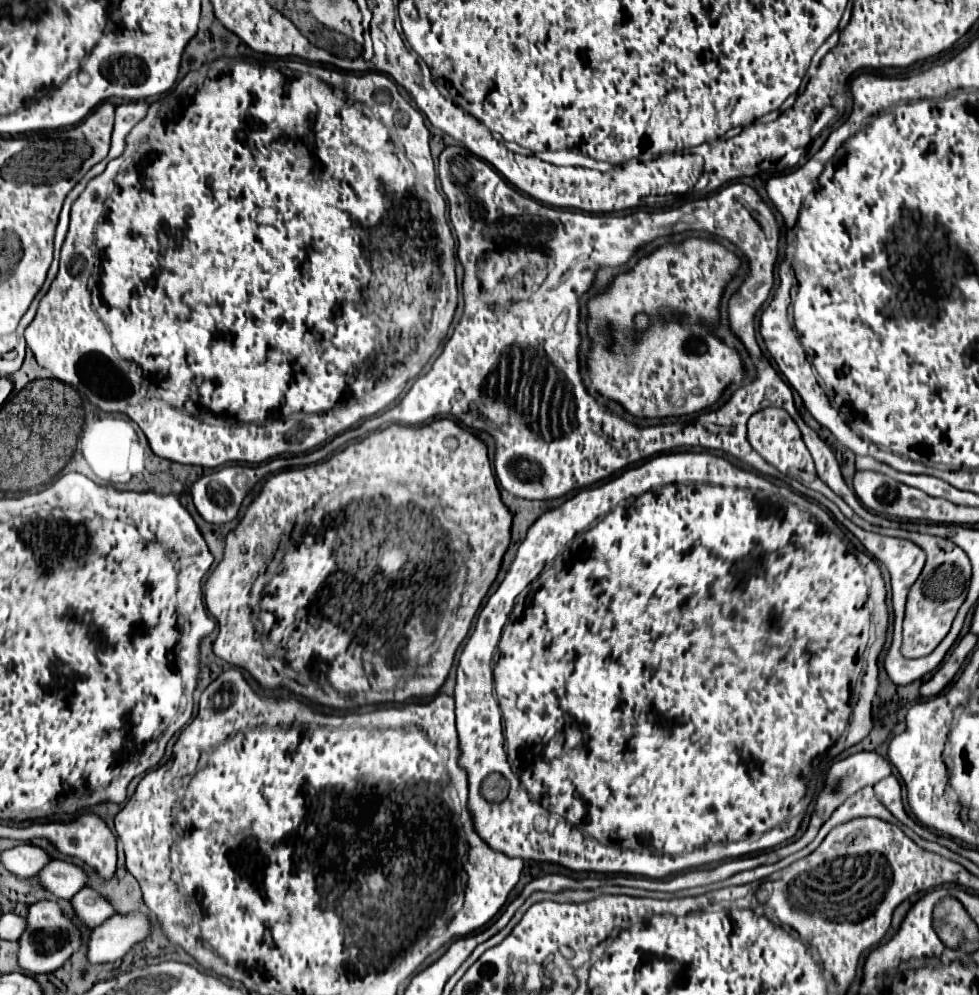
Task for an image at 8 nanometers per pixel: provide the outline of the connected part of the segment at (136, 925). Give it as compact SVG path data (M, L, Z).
M115 914L91 930L87 940L87 962L115 962L135 944L149 936L149 918L143 914Z

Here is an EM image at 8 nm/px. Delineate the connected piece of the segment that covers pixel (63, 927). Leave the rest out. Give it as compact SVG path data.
M41 900L37 904L31 904L25 916L27 928L23 930L19 938L19 952L17 952L17 964L27 974L49 974L63 966L63 962L81 946L81 938L75 930L75 926L69 922L69 918L63 916L61 908L55 902Z

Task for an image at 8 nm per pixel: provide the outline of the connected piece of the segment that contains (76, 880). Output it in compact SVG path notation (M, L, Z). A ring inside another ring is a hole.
M53 860L49 862L39 874L37 874L37 884L41 884L51 896L55 898L73 898L77 890L85 886L85 872L69 862L63 860Z

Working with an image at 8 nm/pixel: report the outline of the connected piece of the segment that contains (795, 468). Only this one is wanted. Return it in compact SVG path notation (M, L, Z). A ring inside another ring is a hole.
M765 408L765 410L755 412L755 414L749 418L749 424L747 424L747 440L749 440L749 444L753 446L753 450L755 450L767 464L771 464L773 468L777 468L781 474L785 474L785 476L789 476L789 478L793 478L793 480L799 480L803 486L807 486L807 488L811 488L811 490L817 490L817 492L821 492L823 496L827 496L831 502L835 502L835 504L839 506L839 510L841 510L851 522L855 522L855 524L861 526L863 530L869 530L869 532L871 532L871 528L875 528L873 524L869 524L869 522L865 522L863 518L859 518L825 482L819 480L819 476L817 476L817 472L815 472L815 466L813 466L813 458L811 458L807 446L805 446L805 442L801 440L801 432L797 430L797 424L793 422L793 418L789 418L789 414L785 414L785 410L781 410L781 408Z

